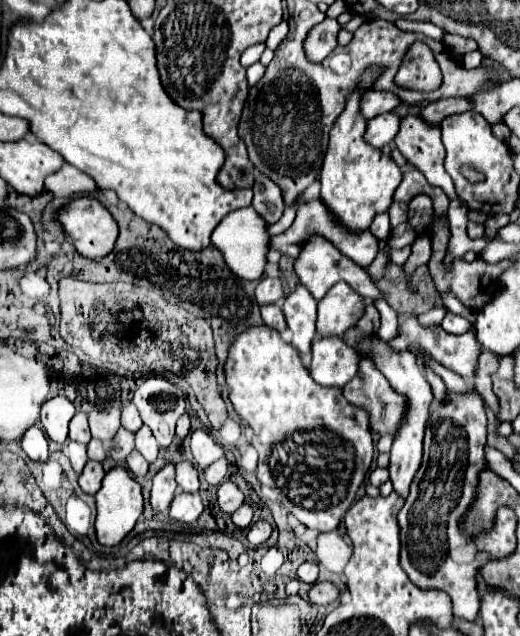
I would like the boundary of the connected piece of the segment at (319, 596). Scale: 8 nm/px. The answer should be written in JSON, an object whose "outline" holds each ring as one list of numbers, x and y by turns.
{"outline":[[321,581,321,583,315,583,309,591,309,601,313,605,329,605,331,601,339,599,339,587,335,583,329,583,329,581]]}

